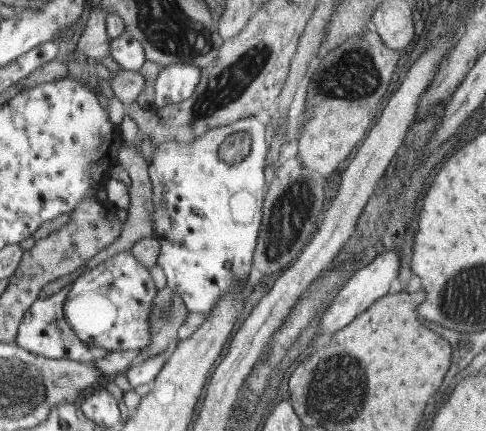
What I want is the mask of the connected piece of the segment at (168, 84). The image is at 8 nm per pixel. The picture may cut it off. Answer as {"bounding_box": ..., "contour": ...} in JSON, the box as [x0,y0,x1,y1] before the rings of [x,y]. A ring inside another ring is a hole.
{"bounding_box":[154,65,202,107],"contour":[[[170,65],[160,69],[155,82],[154,107],[179,105],[197,91],[202,71],[196,65]]]}

